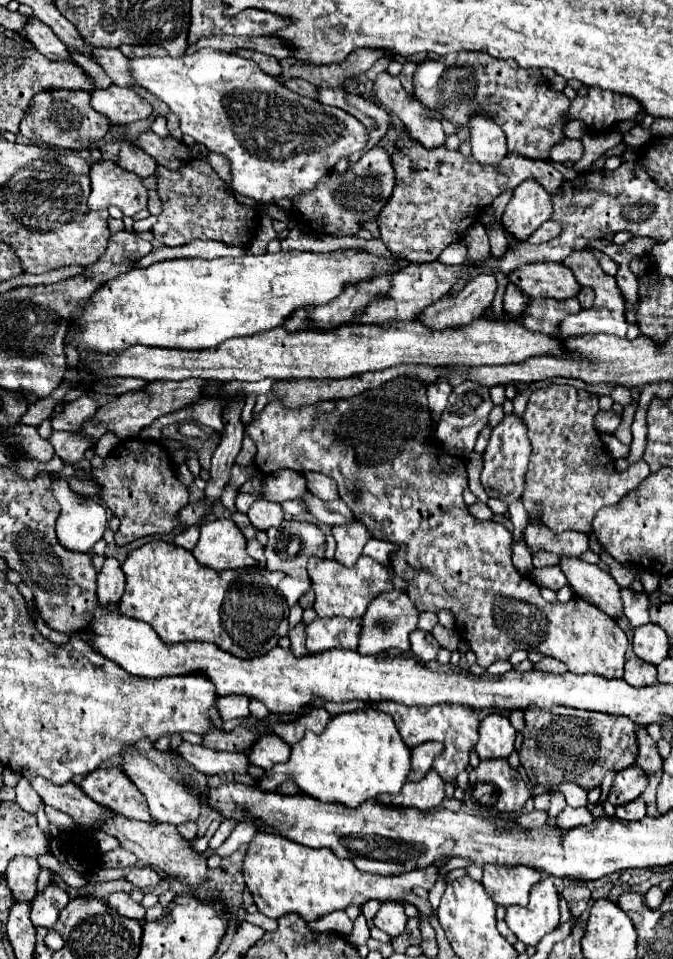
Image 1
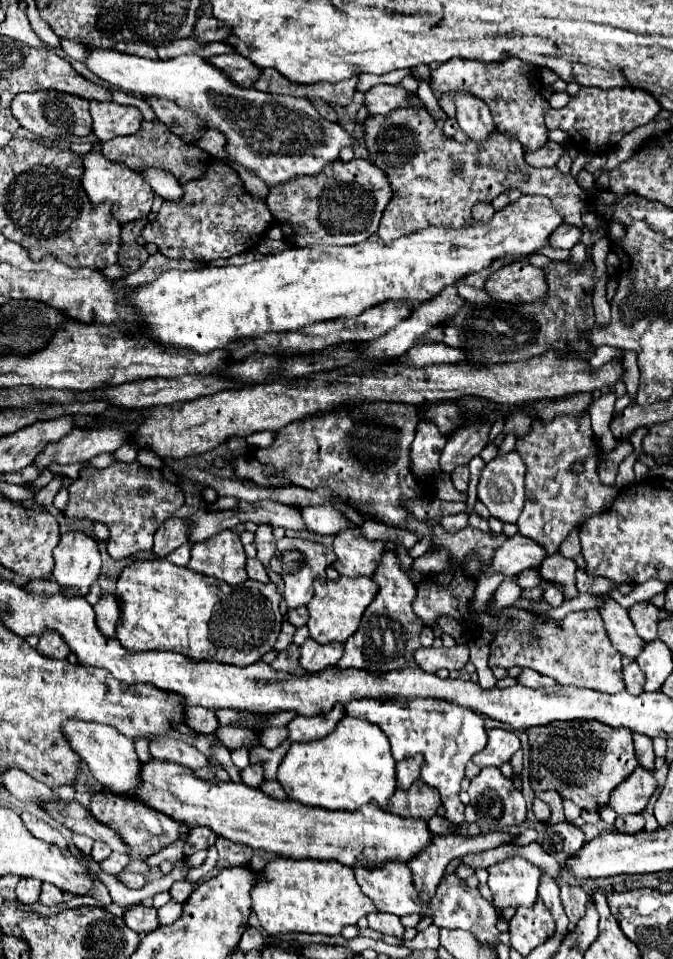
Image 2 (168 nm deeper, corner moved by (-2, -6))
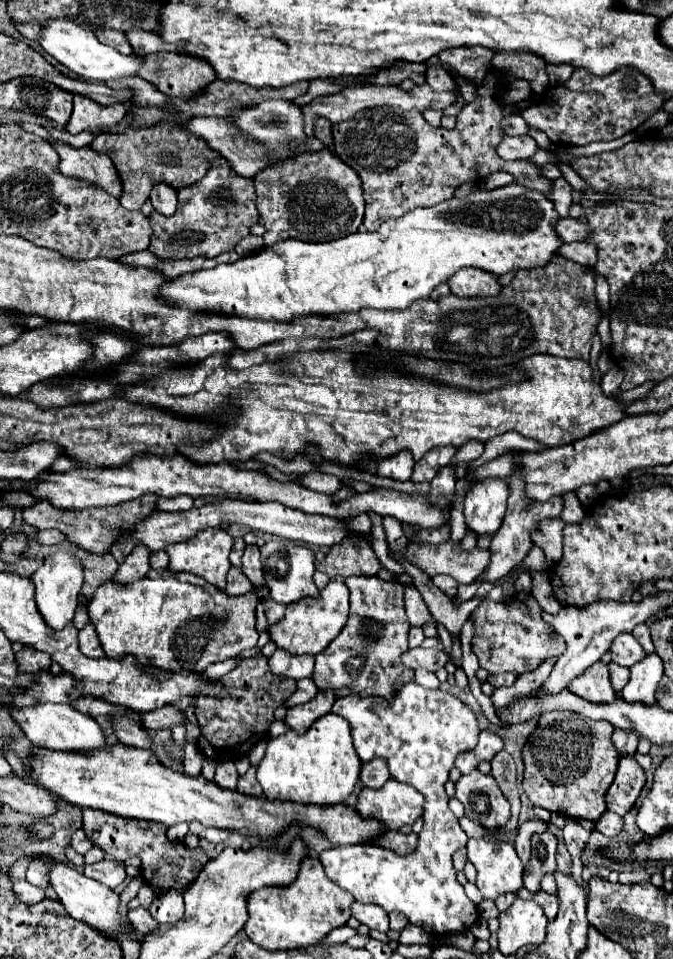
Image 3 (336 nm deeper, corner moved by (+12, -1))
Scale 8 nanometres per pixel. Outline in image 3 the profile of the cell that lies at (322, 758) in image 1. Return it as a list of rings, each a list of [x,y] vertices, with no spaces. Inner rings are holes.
[[[328,713],[314,721],[314,725],[302,735],[288,729],[288,733],[268,739],[266,755],[256,767],[256,779],[268,801],[280,799],[302,805],[338,805],[354,791],[360,767],[362,761],[354,753],[348,721],[340,715]]]

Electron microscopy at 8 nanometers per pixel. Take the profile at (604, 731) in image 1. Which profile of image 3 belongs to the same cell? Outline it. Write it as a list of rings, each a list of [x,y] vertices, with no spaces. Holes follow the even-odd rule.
[[[550,711],[540,717],[536,731],[524,745],[524,781],[528,799],[552,813],[598,821],[606,811],[604,795],[614,781],[618,767],[618,751],[610,737],[614,727],[606,721],[592,721],[572,711]]]

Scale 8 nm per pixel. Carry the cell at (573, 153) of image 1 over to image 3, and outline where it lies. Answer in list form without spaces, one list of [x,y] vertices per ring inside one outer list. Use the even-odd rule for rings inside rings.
[[[522,135],[522,137],[504,137],[498,143],[498,155],[504,161],[516,161],[516,159],[528,159],[538,151],[538,145],[532,137]]]

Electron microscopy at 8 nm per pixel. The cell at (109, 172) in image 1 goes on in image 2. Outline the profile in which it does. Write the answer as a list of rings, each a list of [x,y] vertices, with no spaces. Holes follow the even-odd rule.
[[[88,152],[84,156],[84,176],[82,176],[82,186],[90,198],[90,202],[96,206],[100,202],[112,202],[112,214],[120,224],[132,222],[132,220],[140,220],[146,218],[150,214],[152,208],[152,200],[154,200],[154,192],[148,188],[148,184],[142,180],[140,174],[136,174],[134,170],[130,170],[124,164],[116,164],[110,162],[108,158],[102,156],[102,152]]]

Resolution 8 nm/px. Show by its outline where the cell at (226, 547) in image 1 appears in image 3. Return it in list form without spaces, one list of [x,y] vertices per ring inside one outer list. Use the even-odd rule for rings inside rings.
[[[204,529],[188,541],[166,547],[170,557],[168,569],[174,573],[194,573],[210,585],[222,589],[226,587],[226,573],[230,569],[230,551],[232,537],[224,529]]]

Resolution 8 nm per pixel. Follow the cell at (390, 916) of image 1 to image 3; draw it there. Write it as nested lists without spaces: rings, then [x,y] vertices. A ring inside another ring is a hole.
[[[352,903],[352,915],[368,925],[370,929],[376,929],[376,931],[382,931],[386,933],[388,931],[388,913],[380,907],[380,905],[364,905],[364,903]]]

